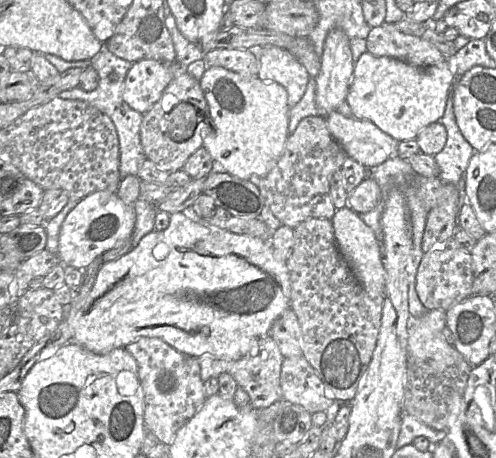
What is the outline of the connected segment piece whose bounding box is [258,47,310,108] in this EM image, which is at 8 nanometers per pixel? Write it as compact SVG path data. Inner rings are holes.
M263 47L259 60L258 77L264 82L277 82L284 86L288 106L294 107L304 96L310 79L306 68L295 55L280 47Z

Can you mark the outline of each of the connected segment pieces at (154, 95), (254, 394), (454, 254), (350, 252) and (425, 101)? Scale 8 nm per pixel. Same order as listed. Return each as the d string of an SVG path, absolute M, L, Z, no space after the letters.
M139 60L126 75L123 98L132 109L145 114L159 101L172 78L171 62Z
M269 334L257 341L256 346L245 357L238 360L224 360L211 354L204 354L197 357L201 379L204 381L211 377L216 377L221 373L229 373L250 396L252 407L255 409L265 409L272 404L284 400L281 388L281 370L284 356Z
M452 237L435 244L430 251L424 253L416 276L416 291L427 310L447 311L453 305L472 296L473 280L471 252Z
M349 206L337 209L331 221L339 251L357 280L371 298L385 299L386 271L383 264L381 247L374 231Z
M364 52L354 66L346 100L357 119L374 123L398 141L416 139L427 125L442 118L454 76L447 61L420 68L405 61Z

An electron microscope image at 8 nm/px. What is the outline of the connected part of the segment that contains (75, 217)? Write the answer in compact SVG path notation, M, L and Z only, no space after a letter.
M102 190L89 194L68 213L61 225L58 246L61 264L76 269L86 268L118 243L131 238L135 221L133 205L125 204L117 193Z

